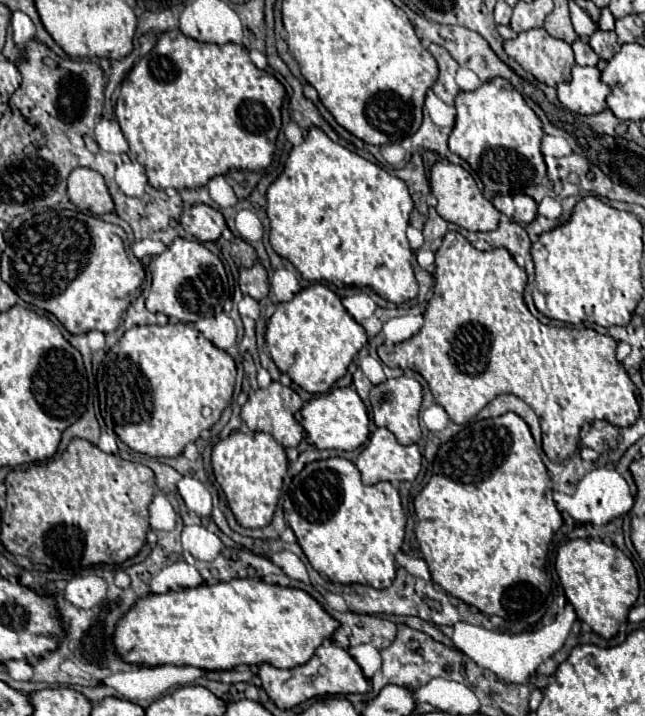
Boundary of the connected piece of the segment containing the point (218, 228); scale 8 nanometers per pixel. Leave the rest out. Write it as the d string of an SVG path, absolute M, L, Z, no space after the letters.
M195 204L181 216L181 226L199 242L217 240L225 228L225 218L219 210L207 204Z

